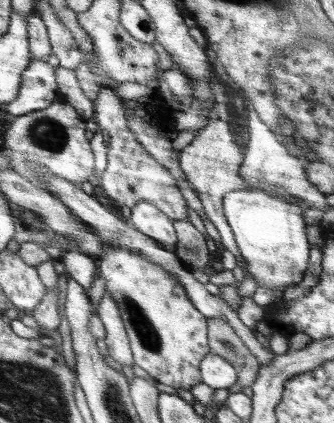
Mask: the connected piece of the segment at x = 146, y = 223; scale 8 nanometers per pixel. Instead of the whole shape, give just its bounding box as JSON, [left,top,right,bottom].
[129,201,180,250]

